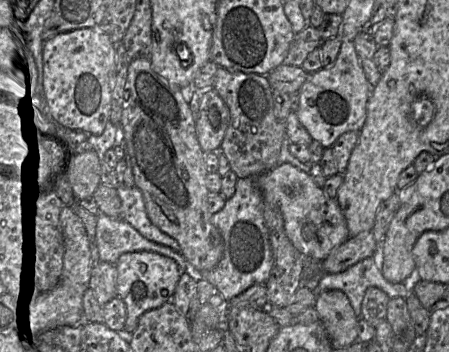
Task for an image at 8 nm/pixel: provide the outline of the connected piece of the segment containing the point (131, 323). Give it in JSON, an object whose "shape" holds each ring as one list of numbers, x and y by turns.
{"shape":[[152,251,123,253,115,265,117,296,124,301,127,309,127,318,122,333,128,336,136,329,142,314,166,302,172,302,172,296,183,269,172,258]]}

